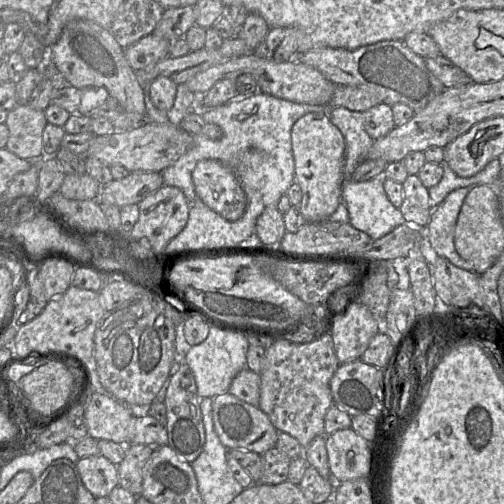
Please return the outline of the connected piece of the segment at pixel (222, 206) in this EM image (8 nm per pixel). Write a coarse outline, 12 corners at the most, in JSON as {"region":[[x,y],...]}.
{"region":[[199,161],[192,180],[197,197],[234,222],[246,193],[234,169]]}

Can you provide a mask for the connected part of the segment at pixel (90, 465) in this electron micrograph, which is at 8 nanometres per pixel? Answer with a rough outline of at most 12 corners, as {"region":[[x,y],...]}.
{"region":[[101,454],[76,462],[95,497],[119,486],[117,465]]}

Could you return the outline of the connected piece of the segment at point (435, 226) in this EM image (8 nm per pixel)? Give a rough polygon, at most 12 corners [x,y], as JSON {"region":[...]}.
{"region":[[472,186],[451,191],[432,208],[426,240],[438,256],[475,272],[454,245],[464,199]]}

